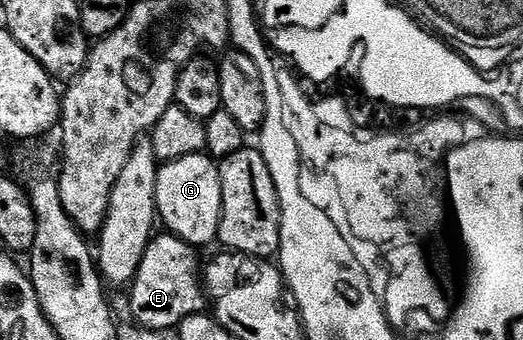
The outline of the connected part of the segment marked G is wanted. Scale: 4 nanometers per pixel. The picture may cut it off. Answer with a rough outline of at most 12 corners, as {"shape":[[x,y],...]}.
{"shape":[[209,153],[158,168],[157,217],[203,248],[218,237],[220,166]]}

